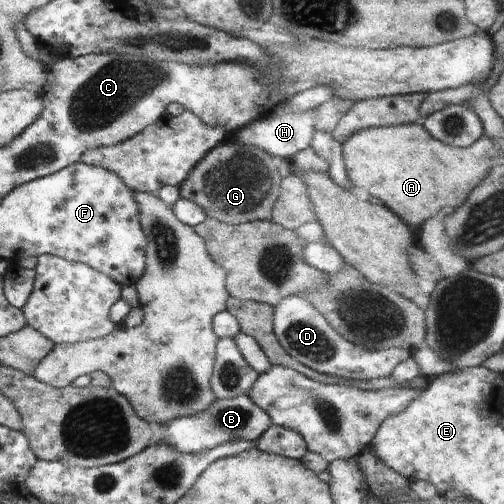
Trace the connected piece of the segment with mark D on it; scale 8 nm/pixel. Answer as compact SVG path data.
M286 296L273 308L273 334L280 347L299 364L324 375L336 376L350 381L372 381L390 377L396 366L412 357L407 349L362 349L338 335L324 316L308 303L303 296Z

